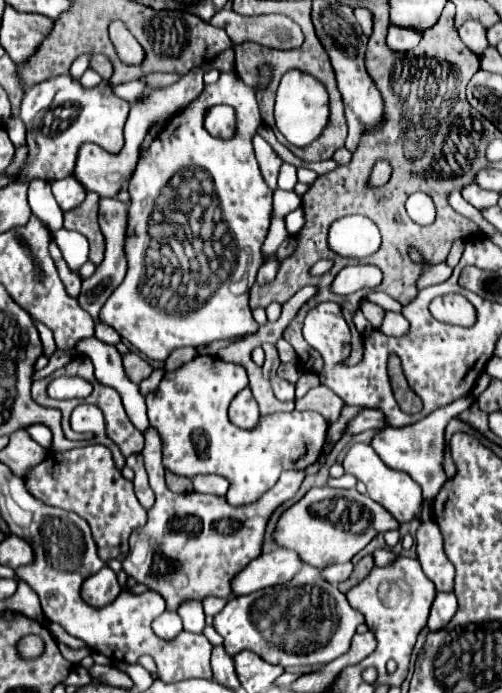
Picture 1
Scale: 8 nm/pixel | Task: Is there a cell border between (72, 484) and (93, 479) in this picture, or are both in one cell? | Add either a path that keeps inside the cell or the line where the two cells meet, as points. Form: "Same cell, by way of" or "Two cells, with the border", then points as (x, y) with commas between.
Same cell, by way of (81, 480)

